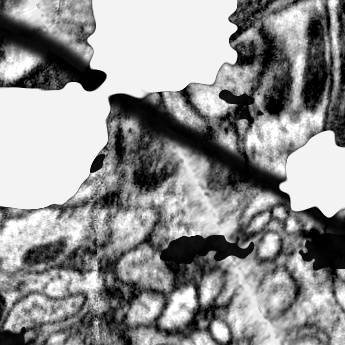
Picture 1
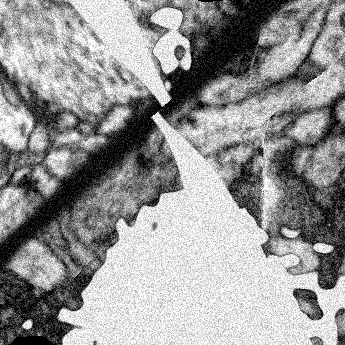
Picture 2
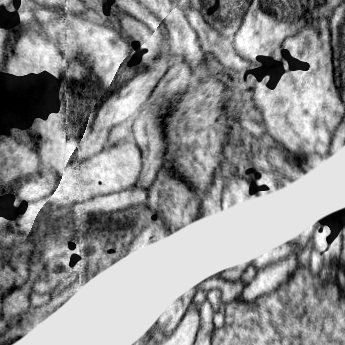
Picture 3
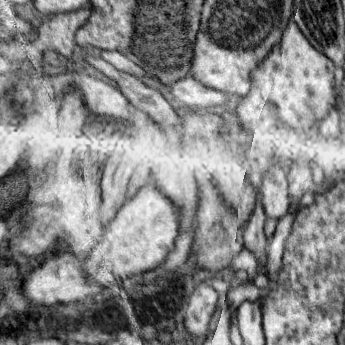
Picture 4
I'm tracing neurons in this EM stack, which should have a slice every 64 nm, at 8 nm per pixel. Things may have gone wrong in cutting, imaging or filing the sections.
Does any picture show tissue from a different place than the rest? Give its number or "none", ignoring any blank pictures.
none

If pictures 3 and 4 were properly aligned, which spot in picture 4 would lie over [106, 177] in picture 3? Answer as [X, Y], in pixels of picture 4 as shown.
[131, 254]

